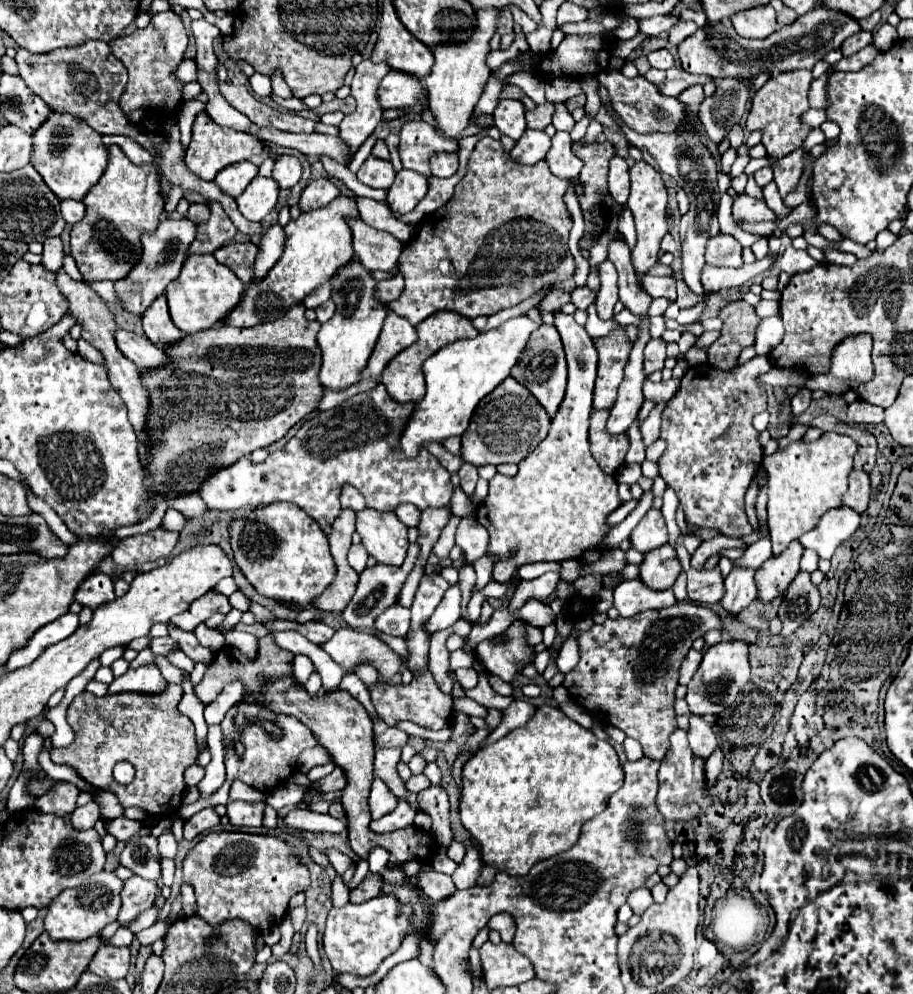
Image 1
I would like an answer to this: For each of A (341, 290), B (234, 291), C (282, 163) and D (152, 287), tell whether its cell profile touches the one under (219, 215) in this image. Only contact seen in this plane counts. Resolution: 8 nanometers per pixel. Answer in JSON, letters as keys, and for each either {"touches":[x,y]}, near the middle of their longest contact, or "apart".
{"A":"apart","B":{"touches":[199,253]},"C":"apart","D":{"touches":[192,241]}}

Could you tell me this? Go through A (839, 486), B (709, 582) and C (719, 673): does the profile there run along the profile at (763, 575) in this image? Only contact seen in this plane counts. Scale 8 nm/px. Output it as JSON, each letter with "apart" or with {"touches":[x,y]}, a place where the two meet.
{"A":{"touches":[786,549]},"B":"apart","C":"apart"}

